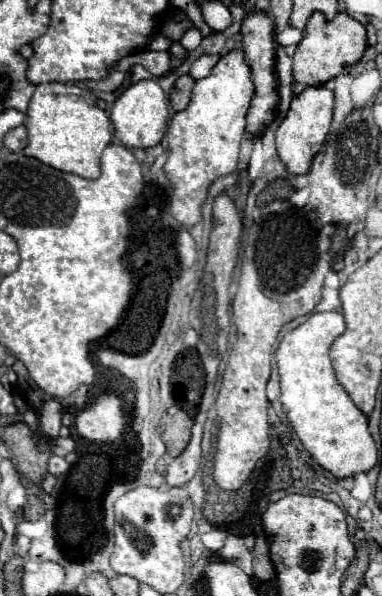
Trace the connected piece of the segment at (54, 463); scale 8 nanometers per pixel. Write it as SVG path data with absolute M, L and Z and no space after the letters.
M56 454L50 456L50 460L48 460L48 472L50 474L58 476L58 474L66 474L68 470L70 470L70 464L62 456L56 456Z

